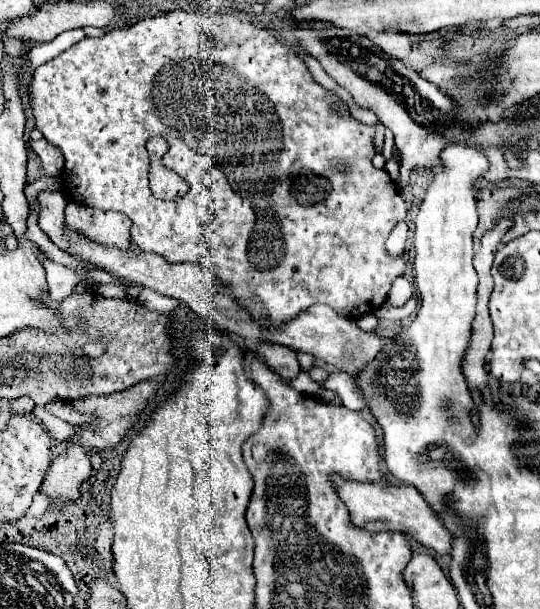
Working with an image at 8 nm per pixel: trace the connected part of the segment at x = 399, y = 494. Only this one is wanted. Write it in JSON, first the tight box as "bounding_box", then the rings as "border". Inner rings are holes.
{"bounding_box":[338,479,452,555],"border":[[[342,479],[338,483],[344,504],[350,511],[352,523],[370,531],[402,531],[418,543],[438,551],[440,555],[450,555],[452,533],[446,529],[440,515],[428,505],[424,495],[410,485],[390,485],[390,483],[354,483]]]}

